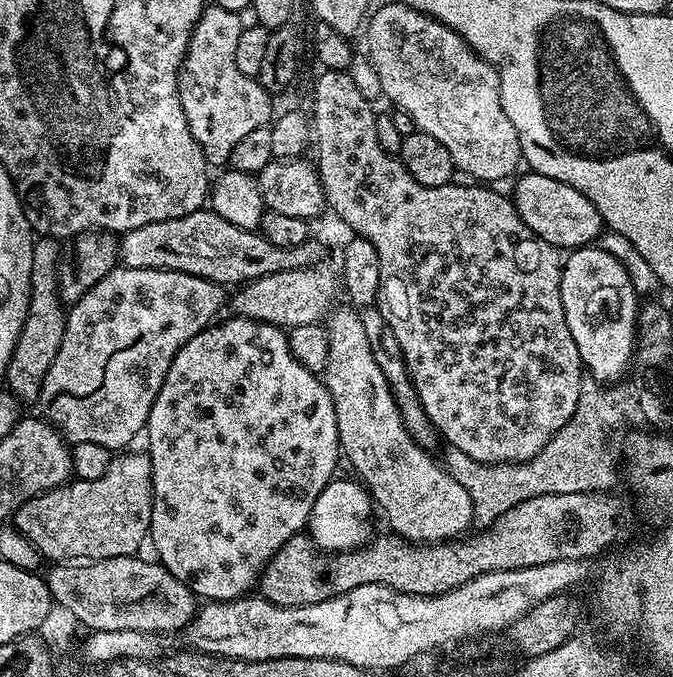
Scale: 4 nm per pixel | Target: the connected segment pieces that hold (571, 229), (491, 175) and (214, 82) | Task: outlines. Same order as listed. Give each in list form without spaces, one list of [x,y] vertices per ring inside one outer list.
[[[531,170],[525,171],[525,176],[516,184],[516,189],[510,192],[510,199],[515,204],[522,222],[538,234],[546,242],[550,242],[557,250],[571,250],[592,246],[601,239],[606,225],[602,214],[574,186],[566,182],[558,182],[558,178],[546,178],[546,174],[538,174]]]
[[[403,2],[384,4],[376,13],[375,12],[376,9],[371,13],[370,19],[366,24],[366,33],[368,32],[368,48],[366,48],[366,55],[374,62],[374,70],[378,70],[378,78],[382,81],[384,96],[387,97],[387,99],[392,99],[393,101],[391,103],[395,105],[395,107],[406,110],[406,114],[410,114],[410,118],[414,118],[414,122],[419,131],[430,134],[433,138],[438,138],[438,142],[442,142],[442,146],[446,146],[446,150],[450,150],[450,158],[454,158],[457,169],[459,169],[461,173],[464,171],[465,174],[468,175],[468,178],[471,178],[473,181],[496,182],[492,180],[504,180],[516,167],[521,167],[522,157],[520,154],[518,134],[514,130],[514,126],[510,126],[510,118],[506,118],[506,110],[502,110],[500,79],[496,73],[495,66],[483,60],[457,32],[450,30],[450,26],[446,26],[442,22],[438,22],[434,17],[422,14],[410,6],[406,6]]]
[[[215,6],[205,7],[188,43],[188,53],[180,64],[178,90],[190,134],[202,146],[209,165],[227,165],[234,146],[254,130],[265,127],[273,119],[273,97],[255,76],[242,74],[234,62],[234,46],[242,27],[241,13]]]

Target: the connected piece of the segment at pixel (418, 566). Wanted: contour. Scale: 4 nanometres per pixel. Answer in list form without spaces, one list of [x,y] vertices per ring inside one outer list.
[[[609,490],[578,494],[546,494],[530,498],[500,516],[487,530],[476,534],[480,536],[468,534],[455,542],[413,544],[411,540],[404,540],[401,536],[387,534],[388,536],[377,535],[363,548],[356,548],[352,552],[329,554],[317,548],[307,535],[301,534],[290,538],[290,542],[286,542],[282,550],[274,554],[274,558],[260,575],[258,592],[265,600],[283,608],[297,608],[303,604],[322,602],[343,592],[354,590],[354,586],[367,584],[385,584],[394,590],[415,596],[437,596],[478,578],[483,572],[529,568],[559,560],[591,561],[592,556],[606,551],[611,544],[630,539],[632,531],[636,528],[636,516],[632,513],[631,506],[622,497],[615,496],[616,494],[615,491]]]

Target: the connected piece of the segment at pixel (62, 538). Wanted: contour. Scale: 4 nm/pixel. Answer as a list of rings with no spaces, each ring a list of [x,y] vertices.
[[[132,451],[113,455],[102,478],[73,479],[30,498],[14,513],[14,527],[48,562],[87,562],[137,555],[149,539],[152,462],[143,451]]]

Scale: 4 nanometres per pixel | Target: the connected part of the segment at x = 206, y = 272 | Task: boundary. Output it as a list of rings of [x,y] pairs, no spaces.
[[[201,210],[194,214],[186,214],[182,218],[170,218],[166,222],[150,222],[146,226],[138,226],[138,230],[130,230],[119,237],[119,263],[125,268],[134,270],[174,270],[182,274],[194,274],[198,278],[206,278],[215,284],[225,286],[243,286],[250,280],[263,276],[271,276],[282,270],[298,270],[319,265],[320,244],[316,238],[309,238],[298,246],[274,246],[259,231],[251,228],[239,228],[234,222],[226,222],[218,213],[211,210]]]

